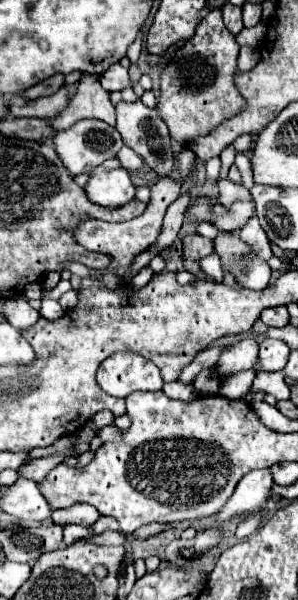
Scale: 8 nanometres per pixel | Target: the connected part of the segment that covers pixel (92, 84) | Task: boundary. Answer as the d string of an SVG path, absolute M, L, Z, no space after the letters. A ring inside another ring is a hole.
M81 75L77 93L71 97L67 107L57 113L57 117L51 121L51 127L55 127L55 131L63 131L81 119L101 119L109 125L115 125L109 93L101 87L97 75Z

